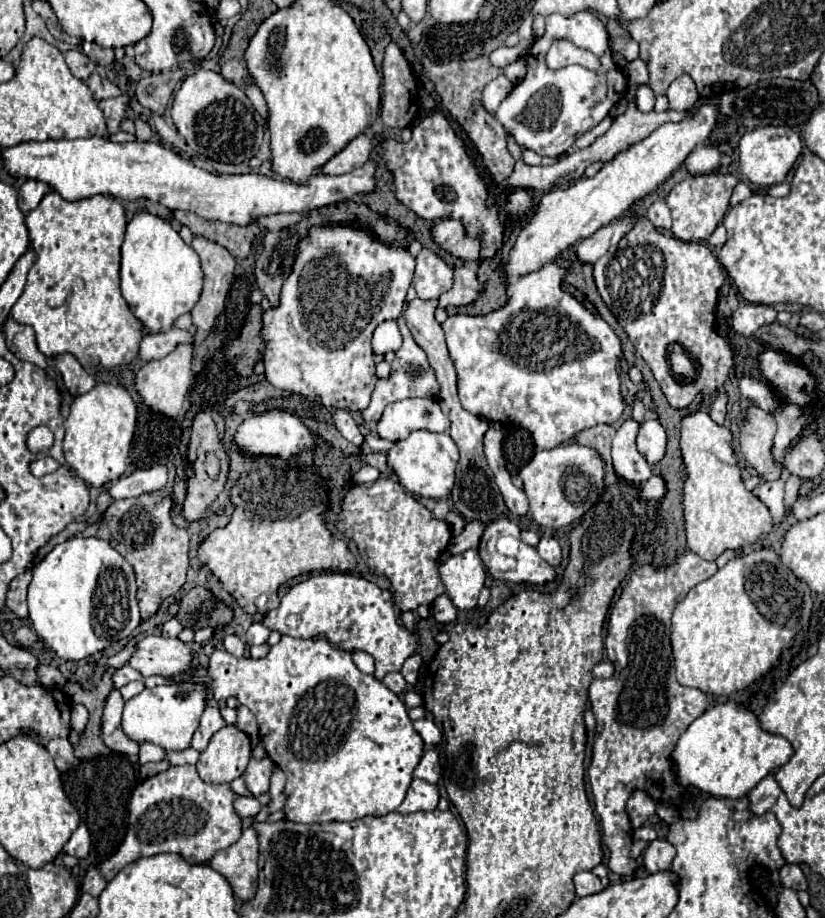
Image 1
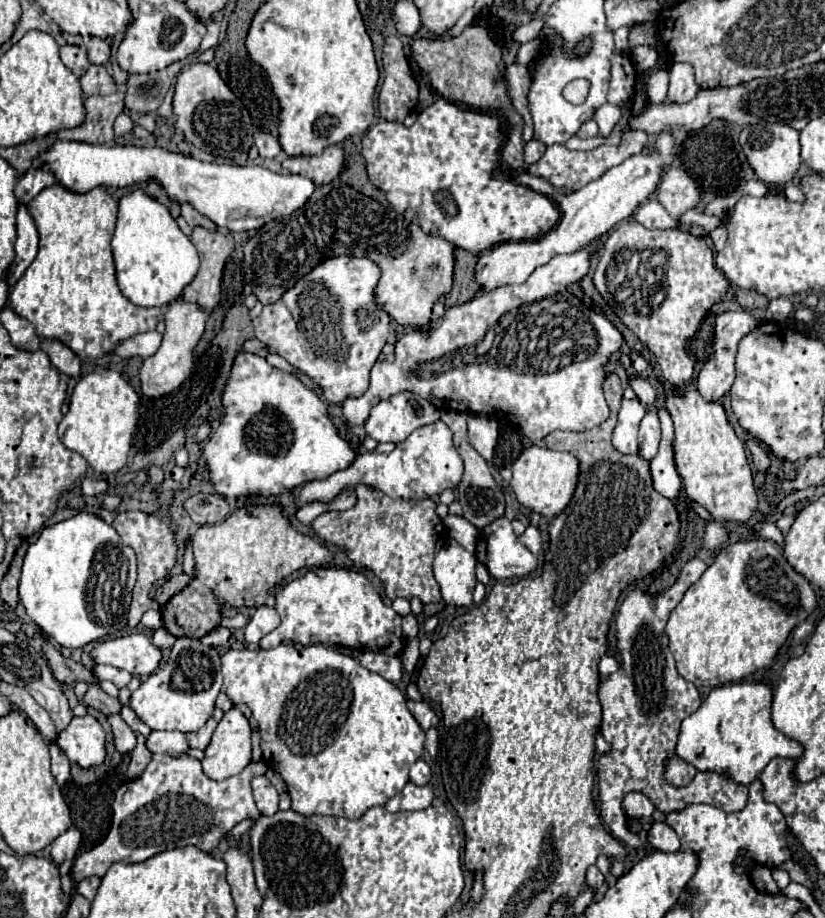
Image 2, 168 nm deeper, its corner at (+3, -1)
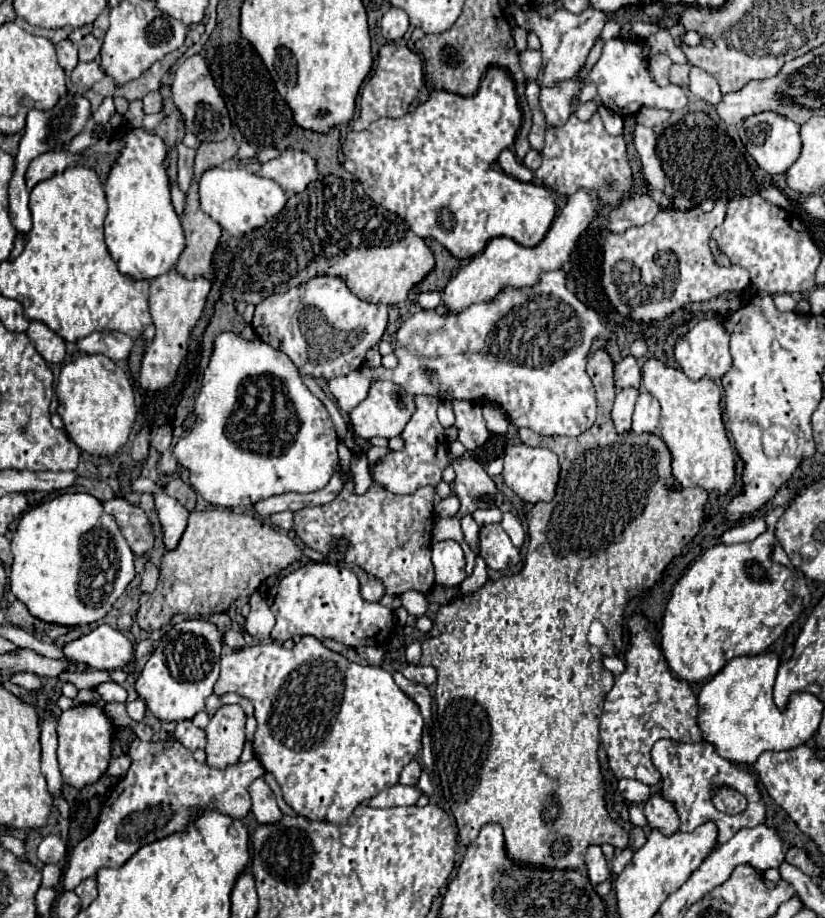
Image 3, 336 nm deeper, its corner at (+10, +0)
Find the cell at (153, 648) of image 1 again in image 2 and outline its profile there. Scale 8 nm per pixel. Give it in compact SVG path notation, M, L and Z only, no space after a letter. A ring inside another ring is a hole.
M135 632L117 640L99 642L93 650L93 658L97 664L123 668L133 676L149 676L161 666L163 652L153 646L145 634Z

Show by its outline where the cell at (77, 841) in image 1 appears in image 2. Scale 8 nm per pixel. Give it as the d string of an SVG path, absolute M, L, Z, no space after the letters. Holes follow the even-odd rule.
M69 828L65 834L61 834L53 844L51 844L51 858L53 862L61 864L65 858L75 858L81 842L81 832L77 828Z

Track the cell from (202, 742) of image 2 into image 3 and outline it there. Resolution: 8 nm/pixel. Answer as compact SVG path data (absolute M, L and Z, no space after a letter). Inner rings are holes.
M191 720L179 722L175 728L174 736L190 751L206 747L206 733L202 729L198 729Z

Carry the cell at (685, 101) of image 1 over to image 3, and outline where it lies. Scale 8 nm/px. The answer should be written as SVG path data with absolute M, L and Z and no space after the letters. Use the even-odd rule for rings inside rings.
M672 65L670 69L670 83L674 85L688 85L688 73L690 73L690 67L688 65Z

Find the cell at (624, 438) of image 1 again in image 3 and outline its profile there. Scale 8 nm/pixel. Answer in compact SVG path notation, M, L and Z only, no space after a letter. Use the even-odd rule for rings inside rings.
M624 387L618 391L616 401L614 401L614 409L612 409L612 419L616 425L616 431L630 431L630 421L632 421L632 413L634 413L634 403L638 399L638 389L634 387Z

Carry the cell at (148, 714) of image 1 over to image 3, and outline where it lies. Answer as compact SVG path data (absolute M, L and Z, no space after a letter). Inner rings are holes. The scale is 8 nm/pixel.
M184 619L170 625L158 647L148 657L140 677L136 679L138 697L160 721L184 721L204 711L206 697L212 695L212 687L220 673L222 633L216 623L208 619Z

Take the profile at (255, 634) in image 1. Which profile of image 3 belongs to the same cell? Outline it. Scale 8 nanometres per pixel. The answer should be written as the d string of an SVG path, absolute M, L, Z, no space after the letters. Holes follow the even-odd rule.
M254 593L248 603L250 603L250 615L246 617L246 625L244 625L246 633L260 641L270 639L270 631L274 627L274 615L266 605L264 597L260 593Z

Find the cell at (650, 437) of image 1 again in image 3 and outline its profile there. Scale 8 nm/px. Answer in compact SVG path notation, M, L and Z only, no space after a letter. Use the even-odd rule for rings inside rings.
M640 391L634 415L632 415L632 431L636 433L654 433L658 429L660 419L660 403L648 391Z

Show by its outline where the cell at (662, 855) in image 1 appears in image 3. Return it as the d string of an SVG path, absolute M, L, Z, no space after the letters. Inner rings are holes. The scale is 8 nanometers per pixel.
M654 793L644 803L644 815L652 829L660 829L664 835L672 835L680 827L680 817L674 803L664 799L660 793Z

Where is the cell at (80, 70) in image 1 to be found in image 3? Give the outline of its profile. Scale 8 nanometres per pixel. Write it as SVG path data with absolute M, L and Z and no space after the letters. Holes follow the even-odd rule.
M64 39L56 43L56 51L58 51L58 63L66 73L70 73L78 65L78 47L70 39Z

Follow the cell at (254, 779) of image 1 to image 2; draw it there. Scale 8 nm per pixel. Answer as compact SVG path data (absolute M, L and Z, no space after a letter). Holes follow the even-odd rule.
M255 776L251 780L251 786L253 786L253 798L255 798L255 804L259 808L261 814L265 816L271 816L275 814L279 808L279 794L277 790L273 788L273 784L265 778L265 776Z

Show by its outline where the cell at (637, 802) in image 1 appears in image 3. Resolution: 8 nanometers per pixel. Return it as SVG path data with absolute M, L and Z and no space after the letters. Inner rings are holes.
M620 779L618 791L626 803L636 803L636 805L646 803L650 797L650 785L636 781L636 779Z

